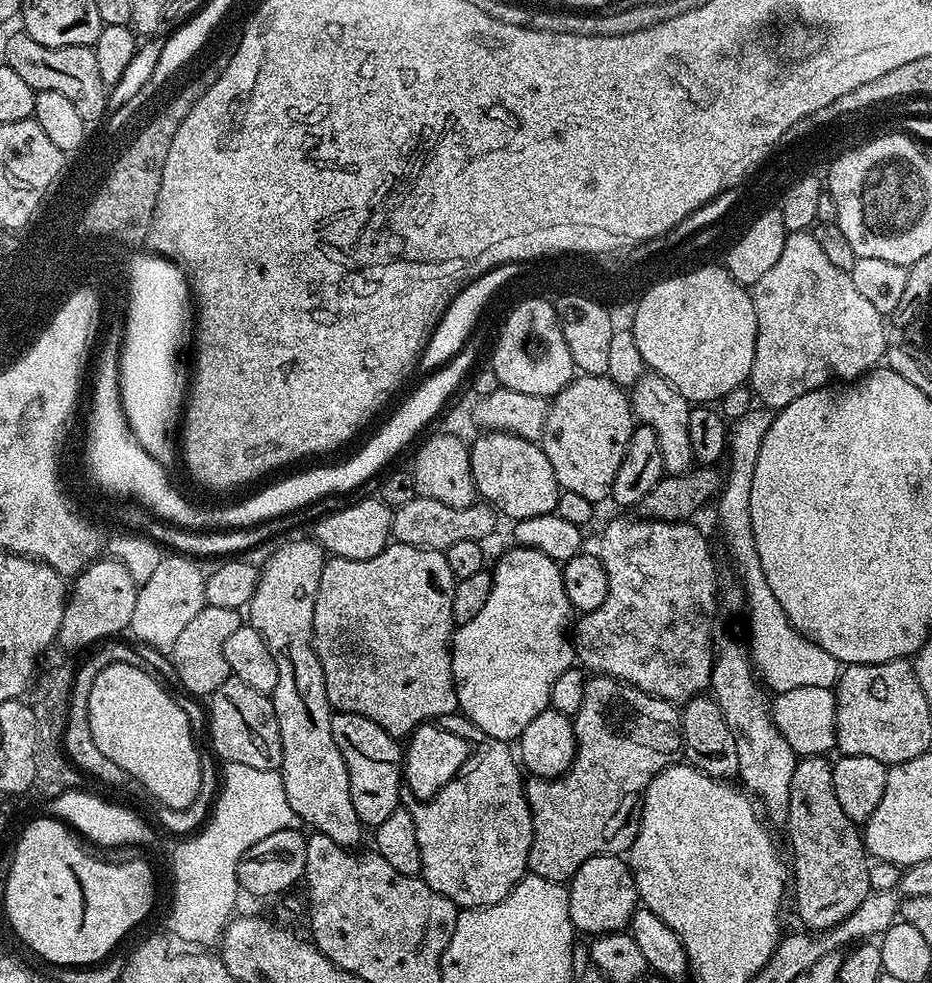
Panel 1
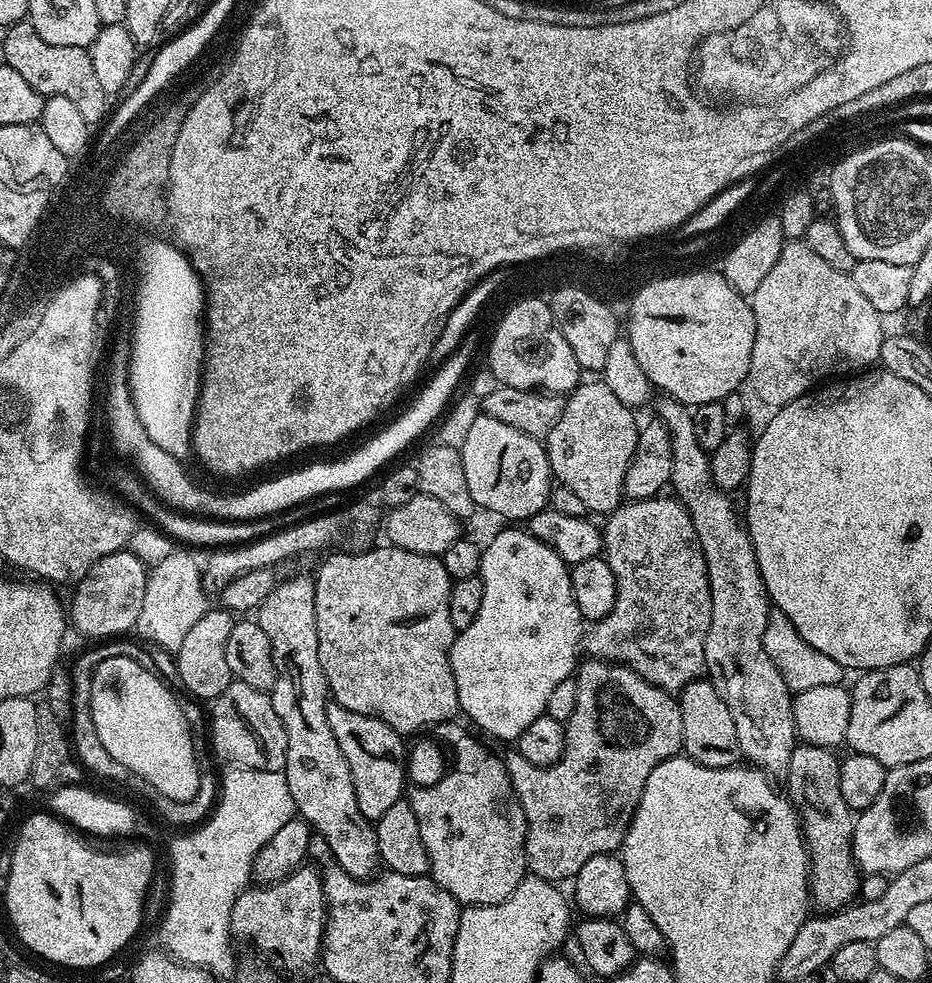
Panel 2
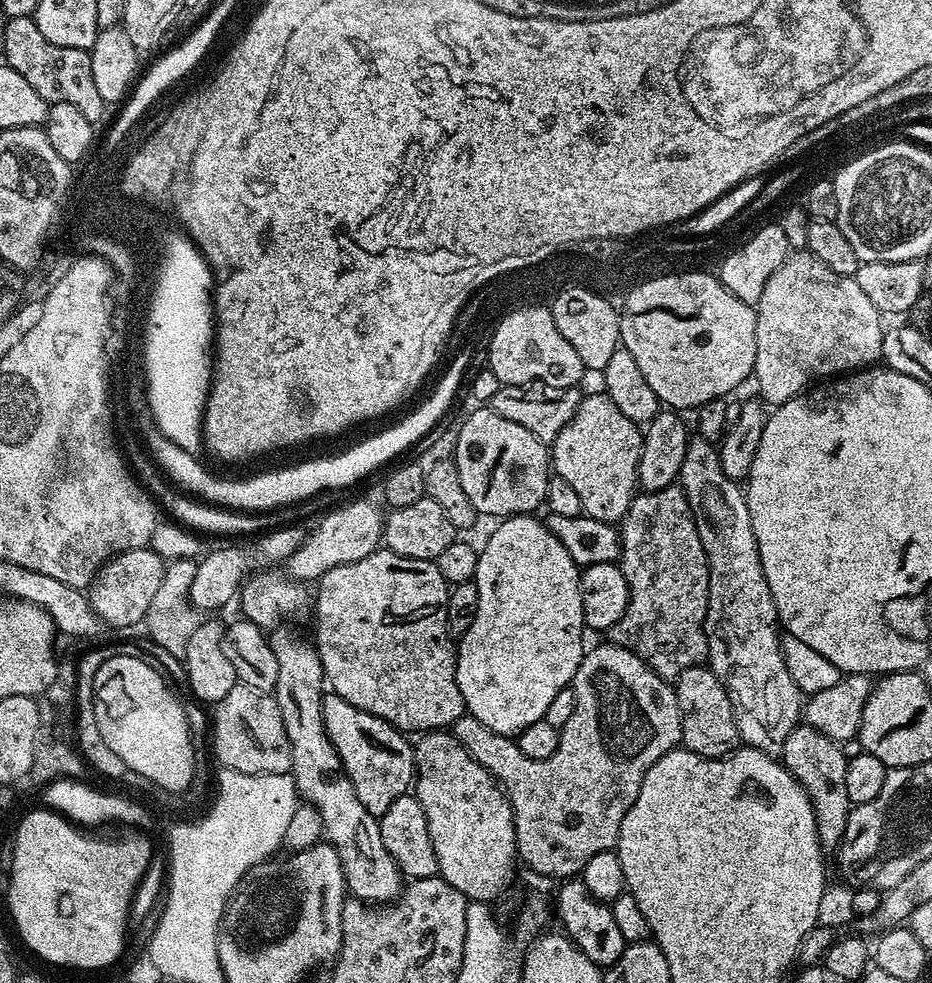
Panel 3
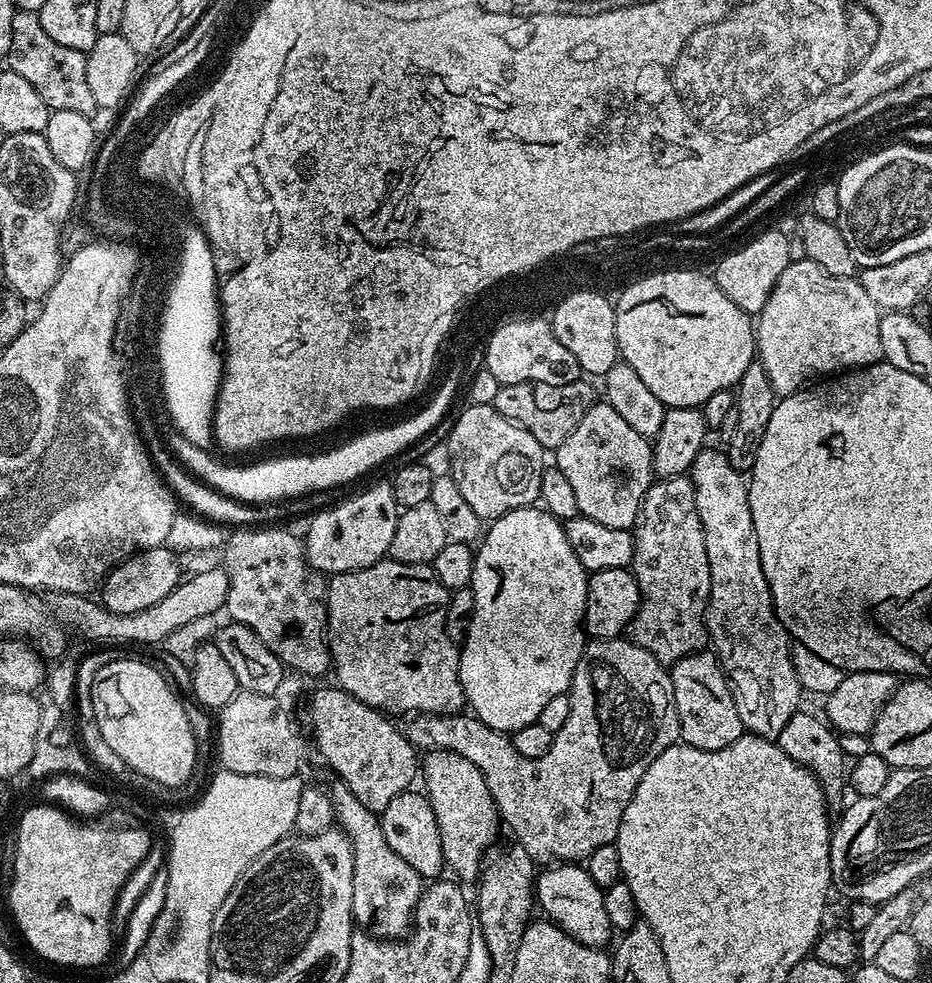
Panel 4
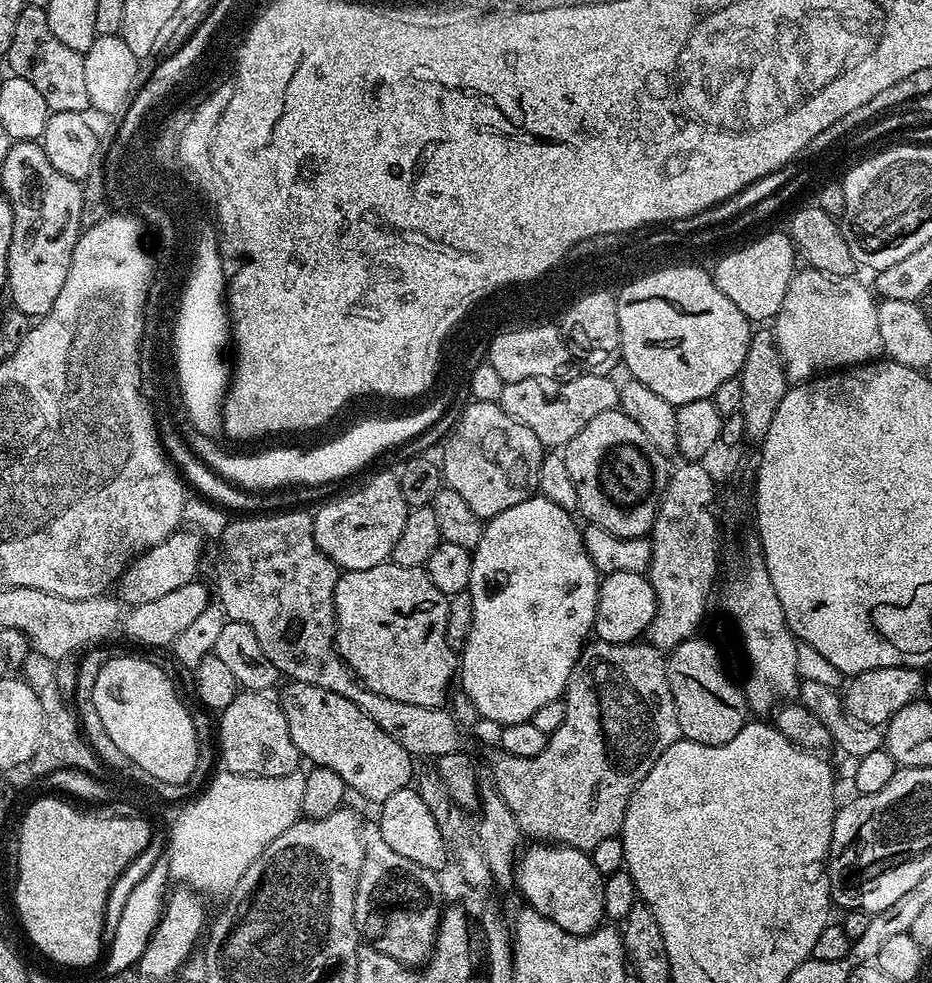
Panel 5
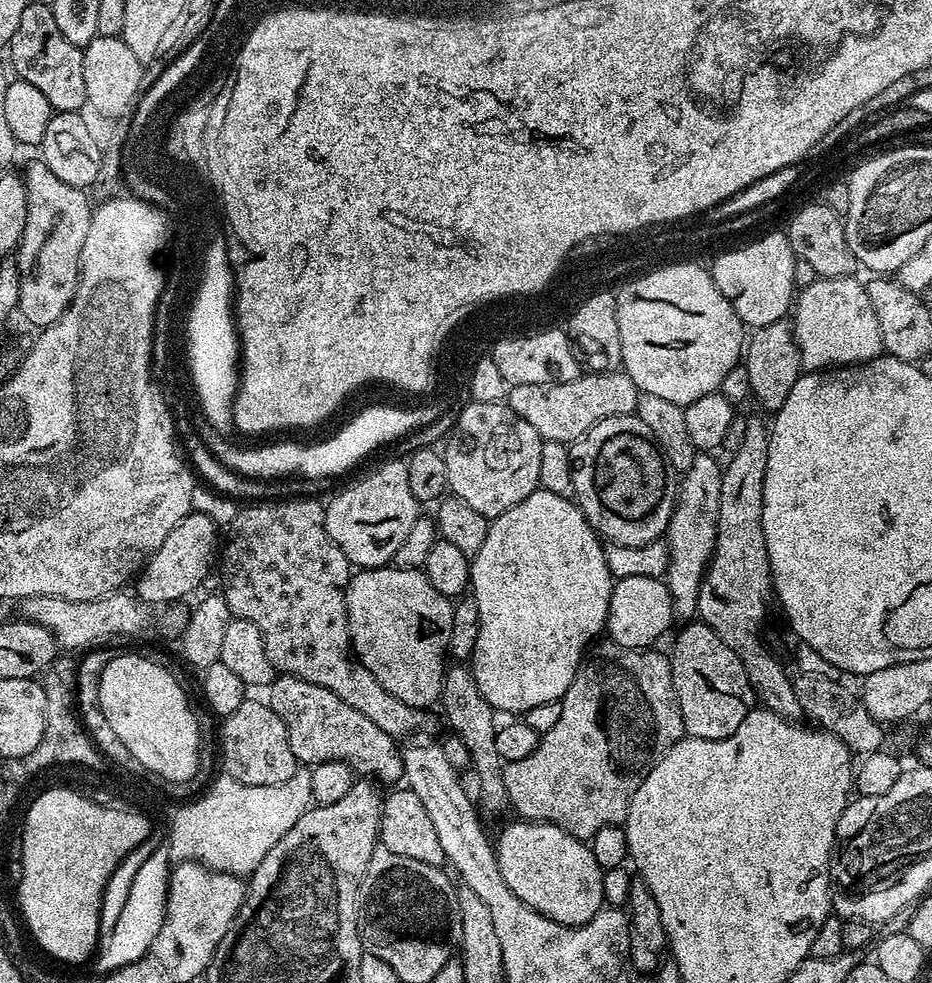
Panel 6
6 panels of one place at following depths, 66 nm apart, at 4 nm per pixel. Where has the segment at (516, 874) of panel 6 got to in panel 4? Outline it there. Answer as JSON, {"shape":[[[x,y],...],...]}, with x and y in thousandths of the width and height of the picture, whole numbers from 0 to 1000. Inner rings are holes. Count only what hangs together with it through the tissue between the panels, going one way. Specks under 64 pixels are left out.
{"shape":[[[602,877],[585,882],[574,892],[574,919],[578,927],[584,927],[580,929],[587,935],[599,941],[612,954],[624,958],[624,962],[651,965],[658,959],[659,945],[650,930],[648,903],[631,888],[630,882],[618,877]]]}

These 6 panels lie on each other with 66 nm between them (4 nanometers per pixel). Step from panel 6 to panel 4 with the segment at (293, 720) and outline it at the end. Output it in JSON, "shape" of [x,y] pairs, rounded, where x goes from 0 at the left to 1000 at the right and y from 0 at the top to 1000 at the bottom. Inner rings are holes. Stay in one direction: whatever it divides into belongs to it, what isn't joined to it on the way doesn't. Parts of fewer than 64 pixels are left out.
{"shape":[[[364,698],[343,700],[330,712],[330,728],[335,731],[335,749],[339,752],[339,761],[348,768],[348,773],[362,785],[364,797],[370,798],[393,820],[393,824],[405,828],[418,820],[422,812],[427,808],[439,805],[442,798],[448,793],[448,763],[433,750],[432,744],[425,741],[415,732],[413,725],[407,720],[393,718],[393,714],[384,714],[374,704],[368,704]]]}

